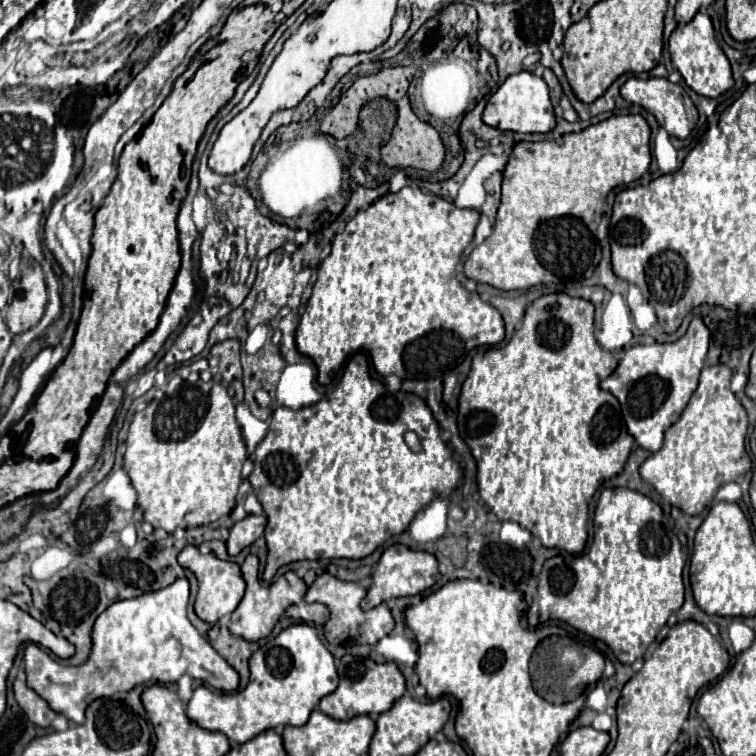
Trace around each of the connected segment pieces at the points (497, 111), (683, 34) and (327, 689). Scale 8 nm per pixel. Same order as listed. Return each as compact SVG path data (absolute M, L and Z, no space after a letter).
M519 72L509 76L499 90L487 100L483 122L487 126L493 126L497 130L511 130L511 132L549 132L555 128L555 114L549 100L549 90L543 78L531 74L531 72Z
M697 14L691 22L687 22L685 26L679 26L673 30L671 38L669 38L669 52L671 52L671 62L673 66L681 72L685 84L707 98L717 98L719 94L723 94L725 90L729 90L733 86L733 76L731 76L731 66L727 56L723 54L723 50L719 48L717 40L715 40L715 32L713 32L713 24L709 20L707 14Z
M307 624L289 626L277 638L263 642L259 652L255 652L255 656L251 656L249 668L251 668L251 678L249 678L249 684L247 684L247 688L243 692L221 694L219 696L219 694L213 694L211 690L207 690L205 686L195 688L193 698L187 702L187 716L197 726L201 726L203 730L221 732L229 740L233 740L237 744L245 744L247 740L255 738L259 732L265 732L269 728L305 726L309 716L311 716L311 712L319 706L319 702L325 696L329 696L331 692L335 692L337 686L339 686L339 676L337 676L333 654L319 640L317 630L313 626L307 626Z

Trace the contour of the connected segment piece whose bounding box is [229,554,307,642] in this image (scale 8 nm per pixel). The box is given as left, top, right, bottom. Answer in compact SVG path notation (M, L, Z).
M249 554L241 564L241 576L243 576L243 580L247 584L247 590L245 590L243 600L239 602L239 606L231 614L231 624L229 624L229 632L233 636L241 636L247 642L259 642L259 640L267 638L271 634L271 630L275 628L277 620L281 618L281 614L289 606L299 604L303 600L305 592L307 592L305 582L295 572L287 572L287 574L279 576L279 580L271 582L269 586L261 586L257 574L259 574L259 560L257 560L257 556Z

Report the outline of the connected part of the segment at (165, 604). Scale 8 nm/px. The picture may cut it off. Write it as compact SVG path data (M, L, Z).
M179 578L175 584L159 592L111 604L111 608L95 620L91 656L81 666L57 664L39 646L29 644L25 648L27 686L35 688L35 692L39 692L39 696L43 696L43 700L65 718L71 716L71 712L79 712L79 708L87 708L97 698L113 696L115 692L129 692L145 682L177 682L183 674L203 680L217 690L237 690L239 674L189 622L187 602L189 582L187 578Z

